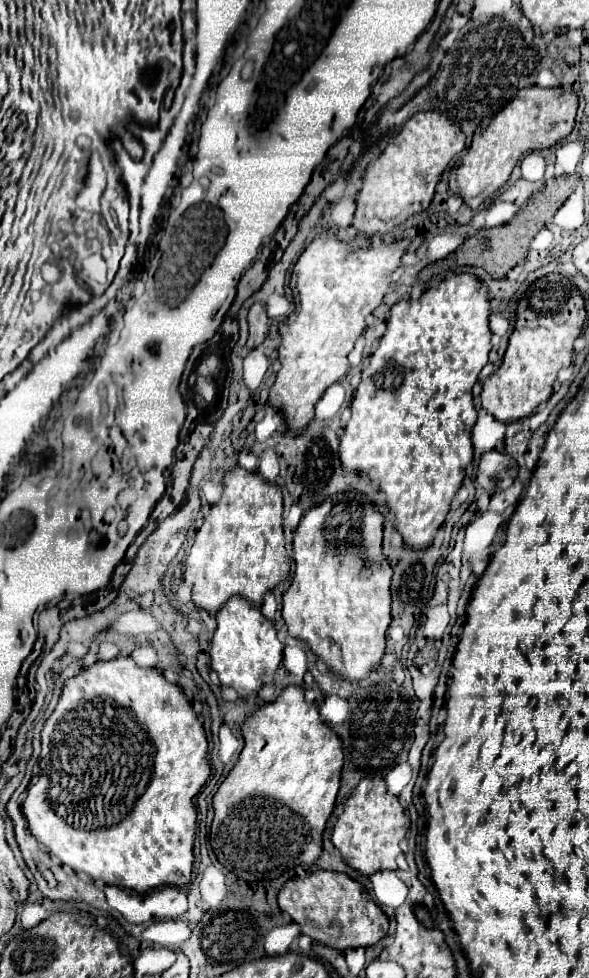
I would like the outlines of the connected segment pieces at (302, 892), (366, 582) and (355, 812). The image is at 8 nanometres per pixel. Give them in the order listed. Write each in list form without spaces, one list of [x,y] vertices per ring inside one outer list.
[[[317,870],[305,878],[293,878],[285,882],[277,896],[279,908],[289,912],[295,924],[299,924],[301,934],[309,936],[313,942],[325,944],[345,952],[349,948],[369,948],[385,938],[389,928],[389,918],[385,912],[371,900],[367,890],[347,874]]]
[[[357,490],[339,492],[323,500],[317,508],[309,508],[293,536],[293,558],[297,566],[289,590],[283,594],[283,620],[289,632],[307,642],[331,672],[349,680],[365,678],[385,654],[385,630],[391,622],[391,566],[381,552],[381,540],[383,516]]]
[[[379,776],[361,780],[353,794],[345,802],[345,810],[339,816],[331,842],[341,852],[343,862],[369,876],[379,870],[397,870],[395,858],[401,854],[399,842],[405,838],[409,830],[409,818],[403,814],[403,808],[397,796],[391,796]]]

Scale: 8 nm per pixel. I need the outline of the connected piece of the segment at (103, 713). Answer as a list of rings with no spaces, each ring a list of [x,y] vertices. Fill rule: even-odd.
[[[117,656],[107,662],[95,662],[93,666],[81,670],[75,678],[67,680],[61,698],[57,702],[55,712],[47,718],[41,730],[41,756],[39,756],[39,776],[31,780],[27,788],[27,796],[23,802],[23,814],[29,822],[31,834],[63,864],[71,866],[75,872],[85,872],[93,880],[103,880],[105,884],[121,886],[127,890],[135,890],[137,894],[145,894],[157,886],[187,886],[191,882],[191,868],[193,868],[193,842],[197,830],[197,810],[193,798],[205,784],[211,774],[207,762],[207,738],[201,722],[197,720],[191,702],[183,694],[177,684],[165,680],[165,676],[155,668],[141,668],[135,664],[131,656]]]

